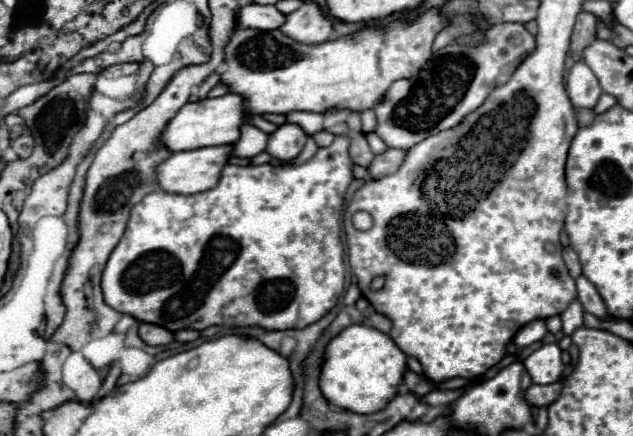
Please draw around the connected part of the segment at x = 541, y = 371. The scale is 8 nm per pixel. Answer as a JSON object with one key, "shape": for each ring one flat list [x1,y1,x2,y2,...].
{"shape":[[556,343,542,345,536,349,526,361,524,367,528,369,532,383,538,385,548,385,550,381,558,381,560,373,564,369,562,359,560,359,560,347]]}

